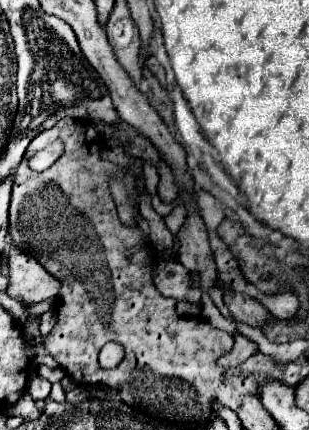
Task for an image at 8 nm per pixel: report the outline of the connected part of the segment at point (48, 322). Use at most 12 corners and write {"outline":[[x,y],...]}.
{"outline":[[51,309],[39,317],[41,345],[57,323],[57,313]]}

